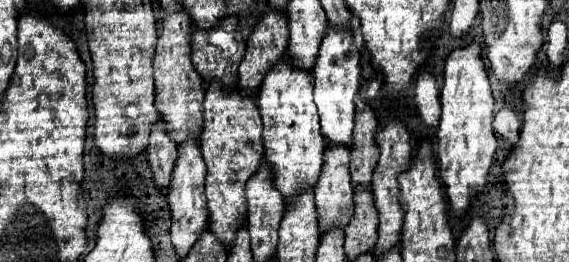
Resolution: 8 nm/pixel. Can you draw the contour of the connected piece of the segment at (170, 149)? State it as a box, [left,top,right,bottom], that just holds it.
[148,120,178,194]

